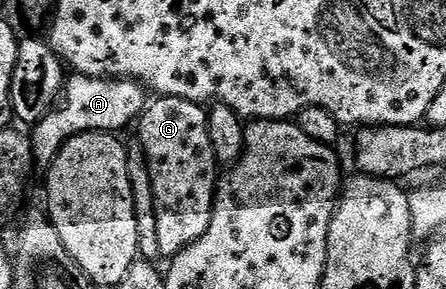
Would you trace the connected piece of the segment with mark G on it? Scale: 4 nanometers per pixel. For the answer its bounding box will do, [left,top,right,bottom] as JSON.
[139,96,219,258]

